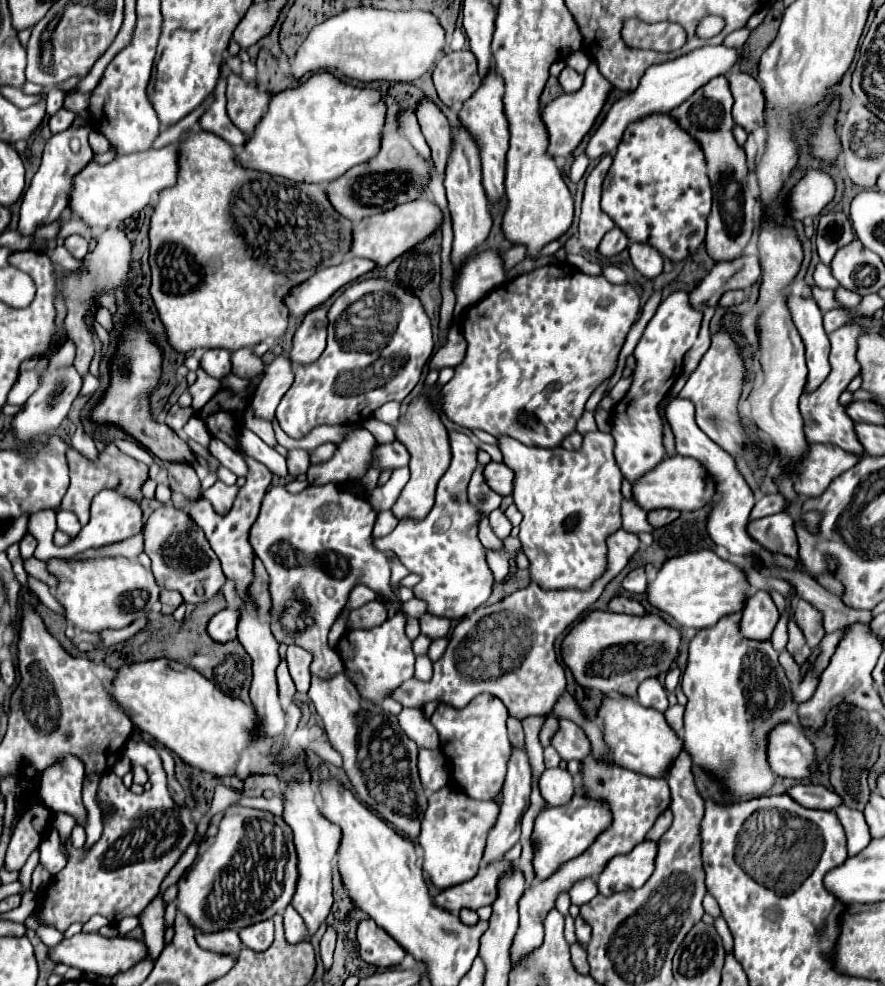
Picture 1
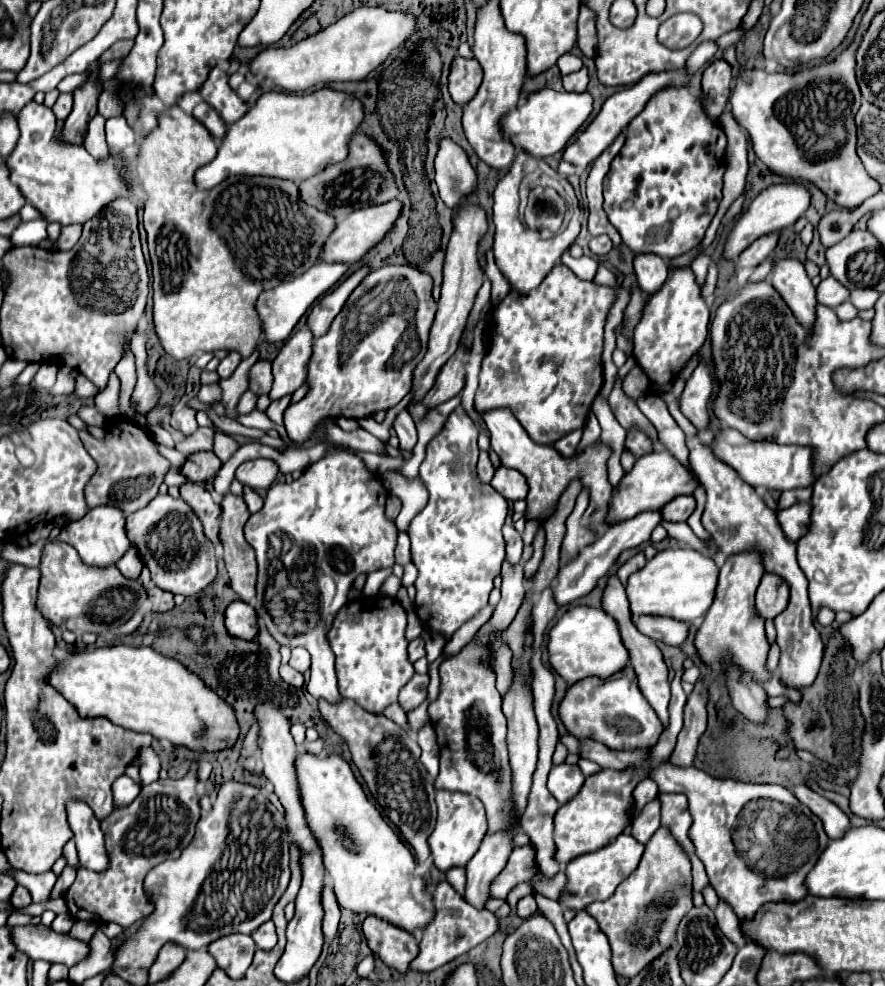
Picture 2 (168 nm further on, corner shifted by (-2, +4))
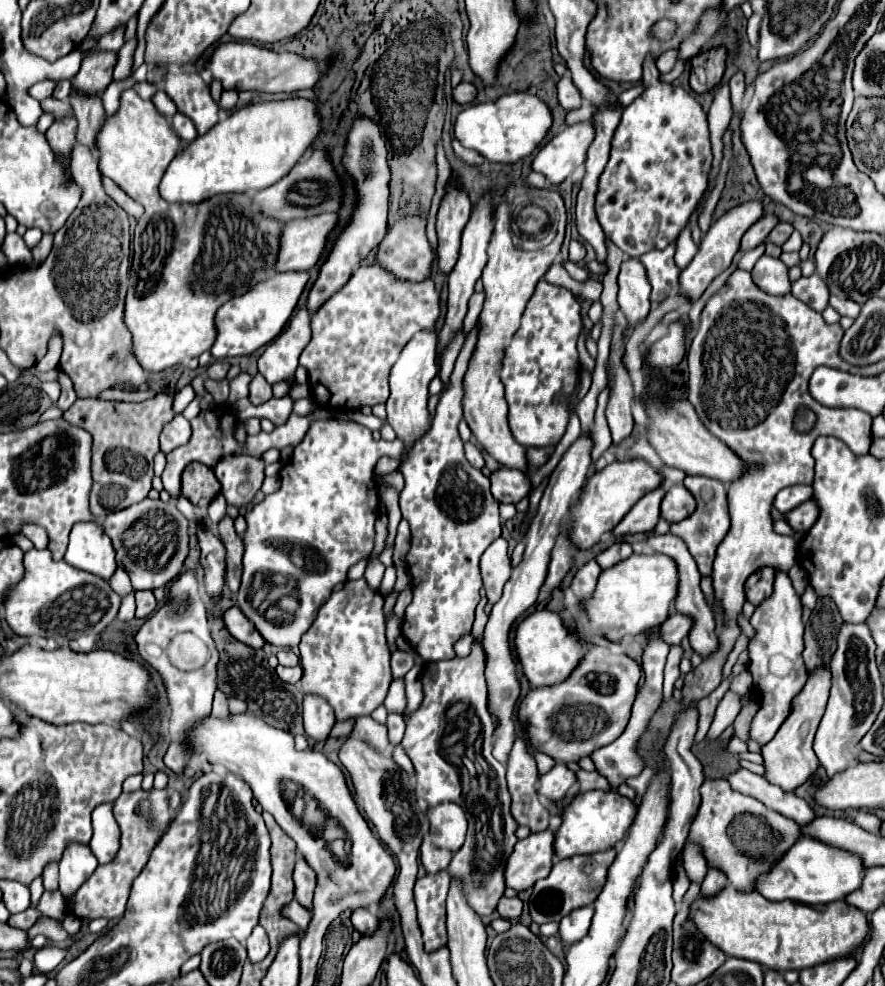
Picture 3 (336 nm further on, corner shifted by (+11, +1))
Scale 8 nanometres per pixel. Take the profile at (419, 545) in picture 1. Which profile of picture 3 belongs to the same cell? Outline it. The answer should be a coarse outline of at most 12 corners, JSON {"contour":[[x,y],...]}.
{"contour":[[473,329],[431,429],[399,467],[423,661],[471,631],[479,559],[501,535],[457,429]]}

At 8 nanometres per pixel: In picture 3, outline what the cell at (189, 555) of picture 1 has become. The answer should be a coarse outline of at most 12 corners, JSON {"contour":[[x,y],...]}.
{"contour":[[147,497],[103,527],[135,591],[167,587],[189,555],[189,521]]}

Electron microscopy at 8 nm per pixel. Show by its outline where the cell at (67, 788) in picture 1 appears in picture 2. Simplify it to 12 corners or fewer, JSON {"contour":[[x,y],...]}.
{"contour":[[70,800],[68,822],[80,866],[108,868],[100,822],[90,806]]}

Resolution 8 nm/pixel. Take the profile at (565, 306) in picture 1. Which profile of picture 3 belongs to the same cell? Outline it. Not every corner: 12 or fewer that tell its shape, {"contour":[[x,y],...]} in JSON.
{"contour":[[541,279],[505,347],[509,427],[557,445],[581,375],[581,307]]}

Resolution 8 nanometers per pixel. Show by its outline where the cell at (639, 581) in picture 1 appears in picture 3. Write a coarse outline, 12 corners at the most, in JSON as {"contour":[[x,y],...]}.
{"contour":[[615,543],[597,555],[601,569],[633,555],[629,543]]}

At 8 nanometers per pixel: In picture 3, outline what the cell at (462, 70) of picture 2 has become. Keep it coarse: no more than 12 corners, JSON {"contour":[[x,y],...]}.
{"contour":[[461,81],[451,95],[457,103],[471,103],[475,85]]}

